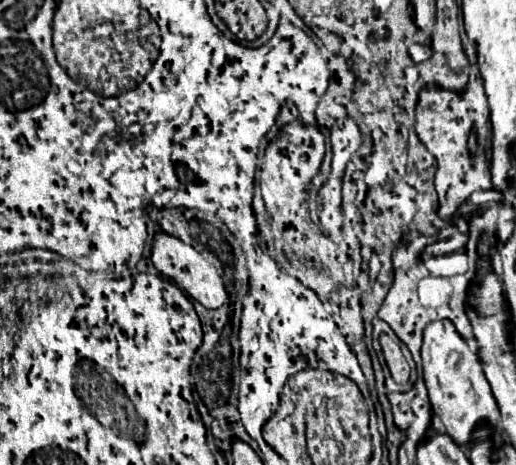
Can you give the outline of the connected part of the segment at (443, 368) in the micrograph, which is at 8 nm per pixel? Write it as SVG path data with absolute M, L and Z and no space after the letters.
M443 320L427 324L423 336L425 340L429 340L429 360L423 366L425 386L429 392L429 402L433 410L441 416L447 436L451 436L457 442L457 438L461 438L463 432L473 428L481 418L495 422L499 416L495 398L491 394L487 380L483 378L475 352L467 348L465 340L453 330L449 322Z

